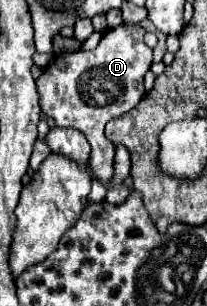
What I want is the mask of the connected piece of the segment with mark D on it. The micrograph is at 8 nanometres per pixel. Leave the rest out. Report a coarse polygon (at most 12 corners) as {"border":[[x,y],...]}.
{"border":[[144,27],[108,29],[36,79],[42,113],[84,133],[100,183],[114,177],[104,125],[144,97]]}

